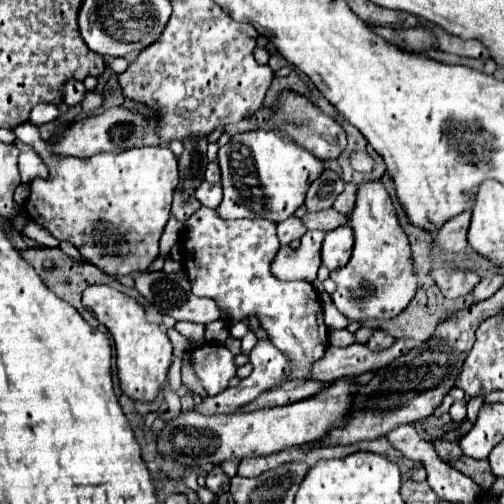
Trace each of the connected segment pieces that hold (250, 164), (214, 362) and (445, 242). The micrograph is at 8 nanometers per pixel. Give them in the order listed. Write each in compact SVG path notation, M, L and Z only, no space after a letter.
M253 129L239 135L233 135L227 145L219 149L219 165L221 165L221 185L223 185L223 201L215 209L221 219L269 219L273 223L281 223L291 217L305 201L305 193L309 185L323 173L323 161L317 159L307 149L299 147L295 141L287 141L275 131Z
M205 343L191 351L191 367L195 369L201 385L209 397L229 387L229 381L237 373L235 357L225 345Z
M471 209L463 211L461 215L453 217L451 221L447 221L441 231L437 233L437 237L433 239L433 245L443 249L443 251L461 251L467 245L467 229L471 223Z

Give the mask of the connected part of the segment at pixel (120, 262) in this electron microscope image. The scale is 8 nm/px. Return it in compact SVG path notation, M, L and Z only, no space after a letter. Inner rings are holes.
M47 141L33 145L49 169L47 179L33 179L25 203L27 215L45 227L59 241L71 241L81 257L109 275L135 275L145 271L159 253L159 237L171 213L171 199L177 187L177 157L165 147L137 147L121 153L97 153L89 159L55 157Z

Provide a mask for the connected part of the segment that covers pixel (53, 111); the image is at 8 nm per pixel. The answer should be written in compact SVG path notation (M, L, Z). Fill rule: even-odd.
M41 103L41 105L33 107L29 121L31 121L33 125L43 125L43 123L57 121L59 115L61 115L61 113L59 113L59 109L57 109L55 105L51 105L51 103Z

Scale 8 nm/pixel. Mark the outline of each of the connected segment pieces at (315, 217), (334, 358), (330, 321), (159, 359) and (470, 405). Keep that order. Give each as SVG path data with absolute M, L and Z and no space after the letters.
M325 209L325 211L317 211L317 213L307 213L303 219L307 229L321 229L321 231L333 231L341 225L345 225L349 221L349 213L347 215L341 215L337 211L331 209Z
M397 339L397 343L391 349L385 349L381 353L369 351L365 345L351 345L351 347L329 347L325 357L313 365L313 377L331 383L341 377L357 377L371 369L381 369L389 365L393 359L407 353L405 341Z
M321 293L321 303L323 303L323 311L325 311L325 321L327 321L327 329L335 331L335 329L345 329L349 325L349 319L345 319L345 315L341 315L337 311L337 307L333 305L331 297L327 293Z
M91 285L83 293L83 305L87 307L93 317L103 323L113 341L115 341L115 351L117 351L117 375L121 383L121 391L141 403L151 403L155 401L159 387L167 379L167 371L171 365L173 357L173 347L165 331L161 331L159 325L153 325L145 317L145 309L129 295L109 287L109 285Z
M473 397L467 403L467 420L474 424L477 420L477 413L483 405L483 397Z

